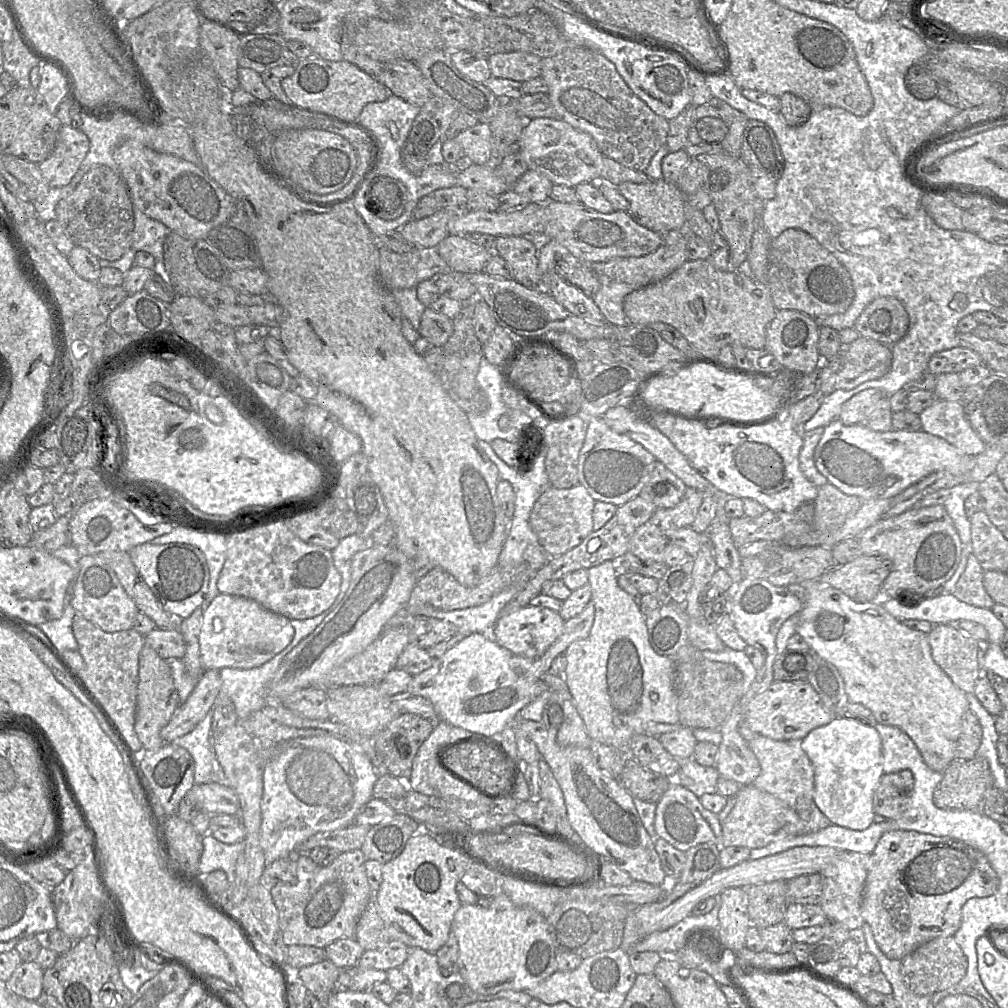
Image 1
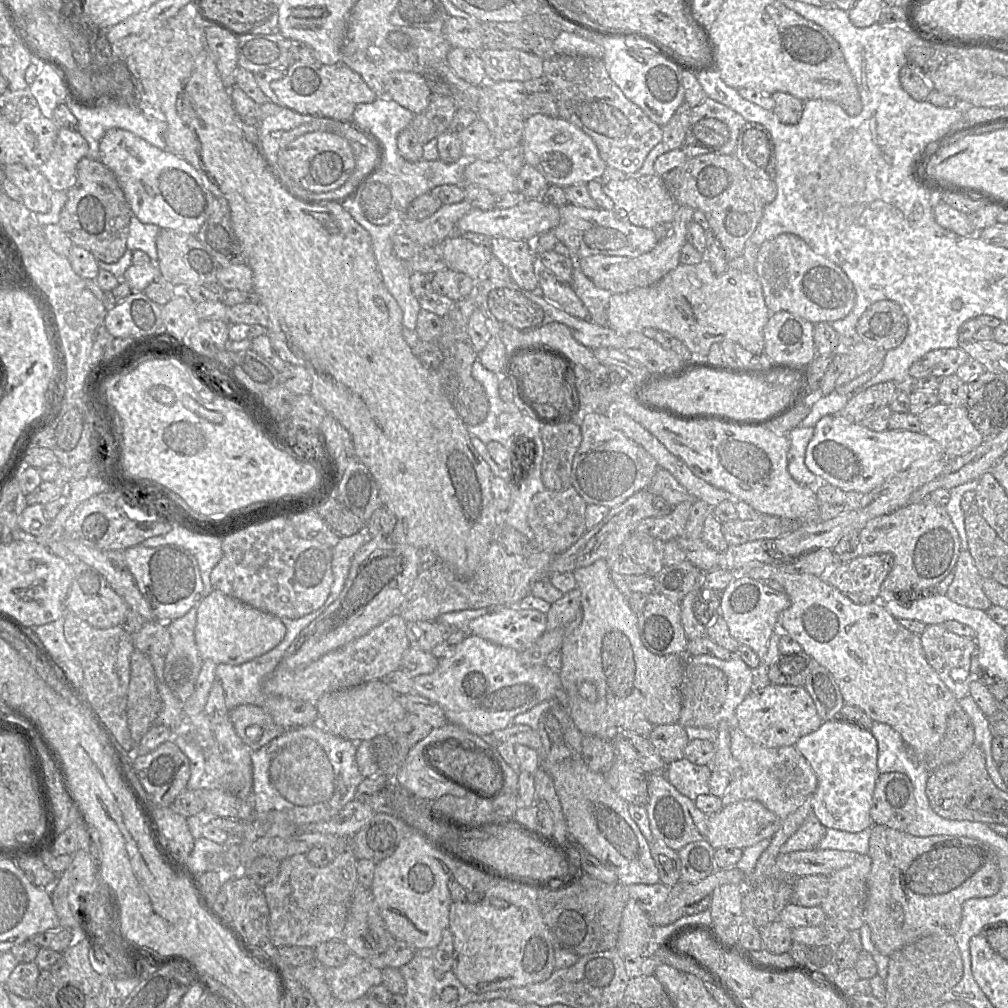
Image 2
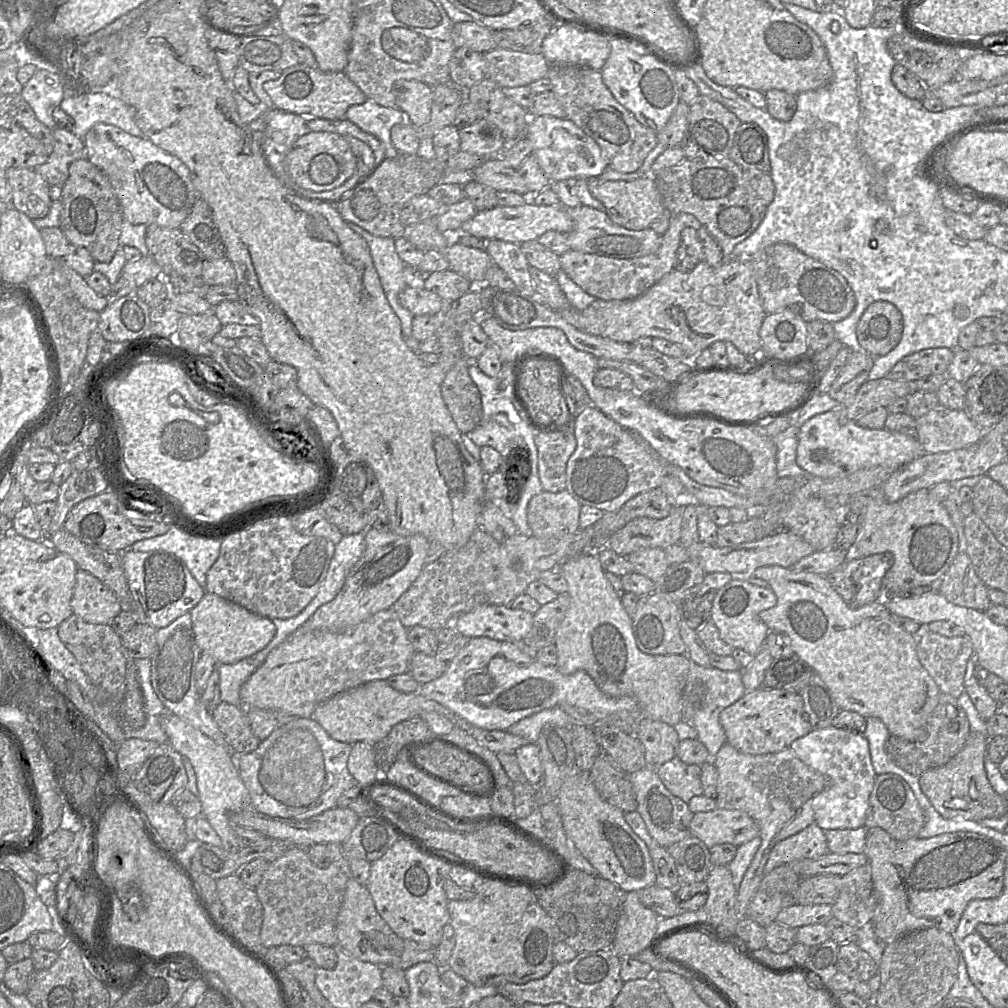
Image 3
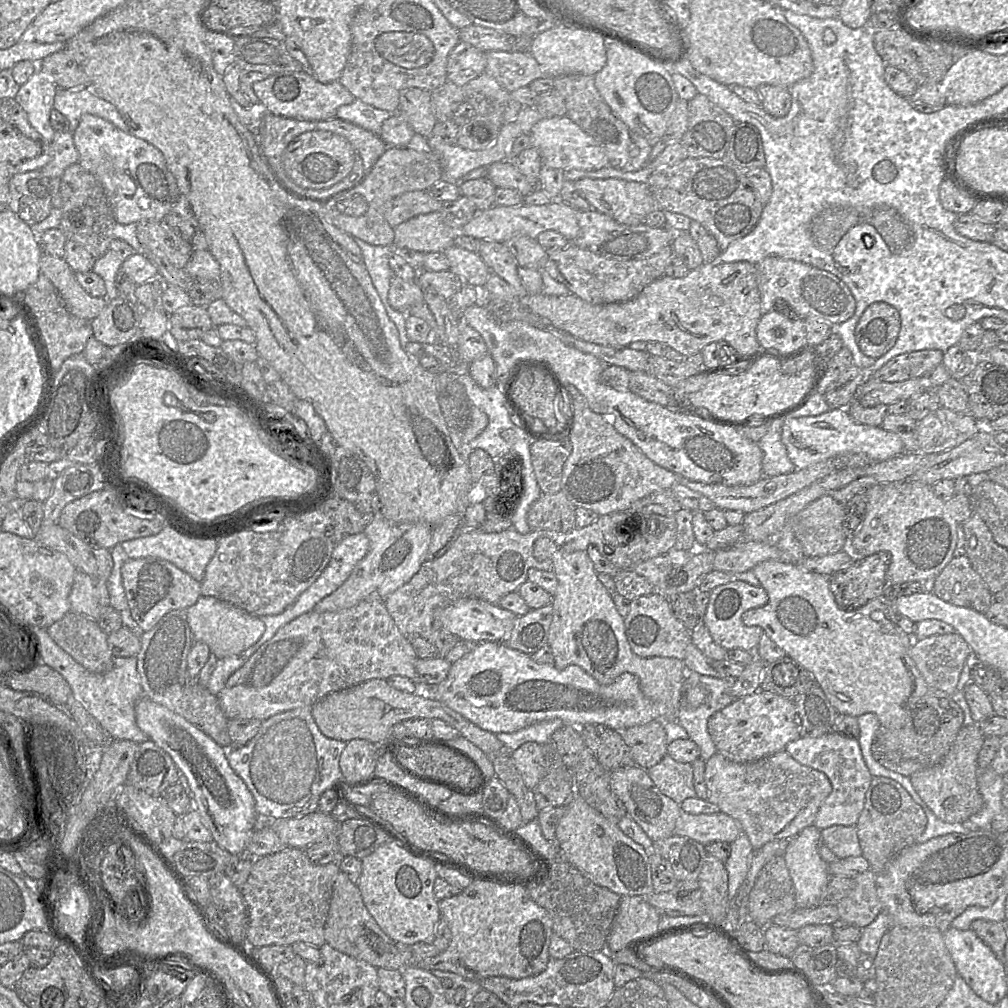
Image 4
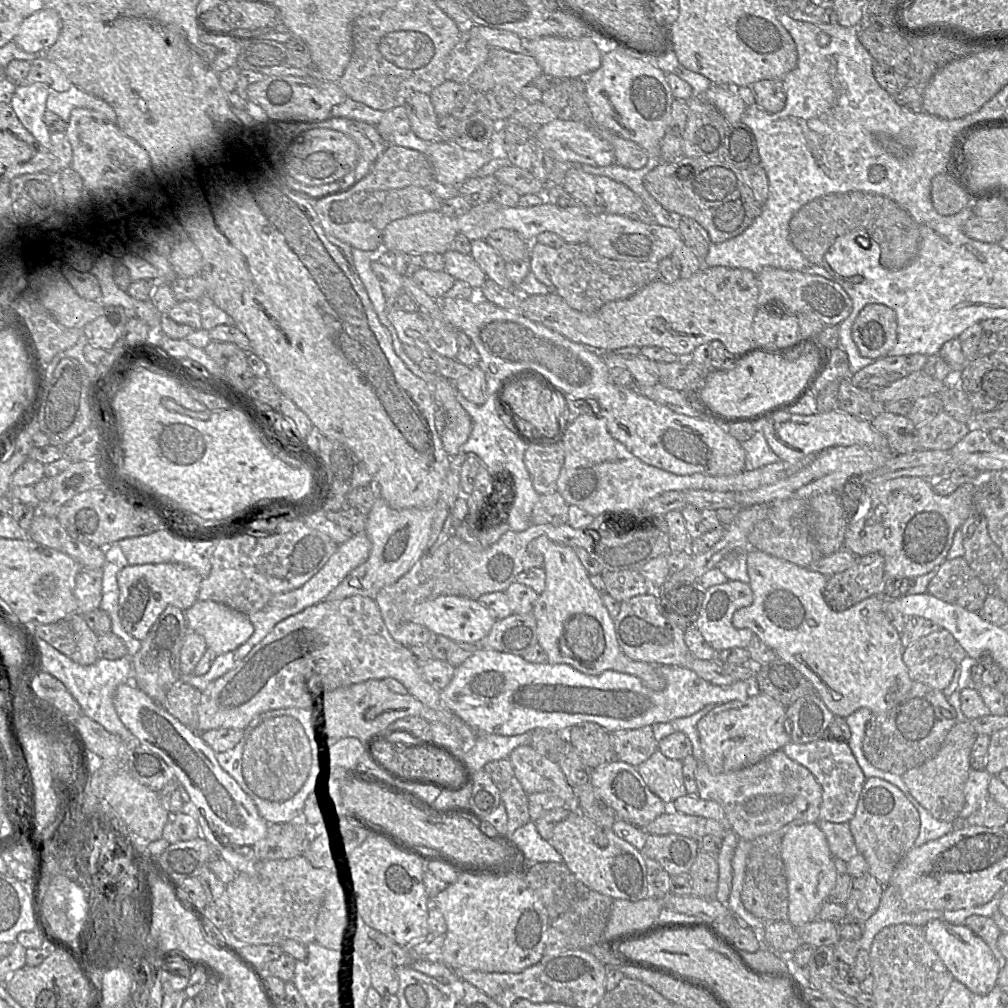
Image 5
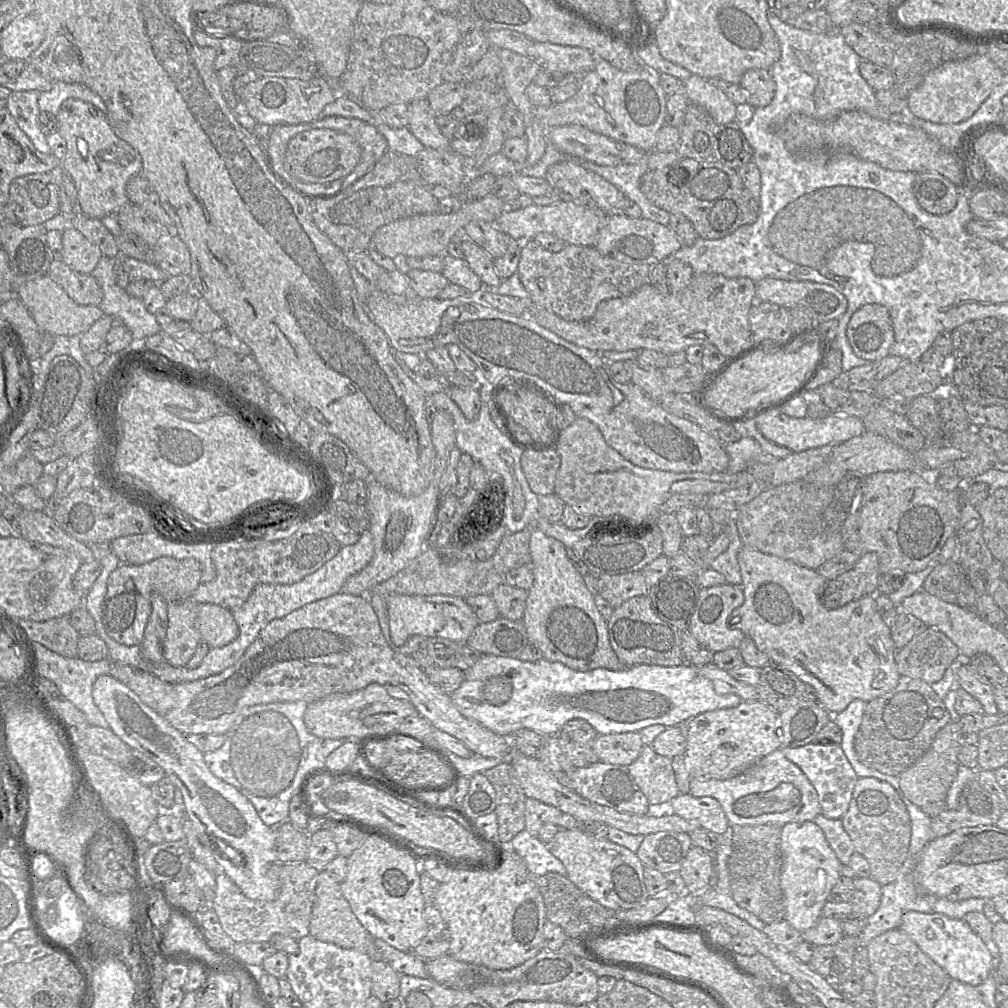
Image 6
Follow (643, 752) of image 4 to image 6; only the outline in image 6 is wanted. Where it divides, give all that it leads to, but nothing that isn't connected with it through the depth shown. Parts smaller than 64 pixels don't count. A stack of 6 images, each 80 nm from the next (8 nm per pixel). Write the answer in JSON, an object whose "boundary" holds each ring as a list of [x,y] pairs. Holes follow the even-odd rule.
{"boundary":[[[639,732],[598,735],[593,750],[598,762],[629,766],[639,756],[644,743]]]}

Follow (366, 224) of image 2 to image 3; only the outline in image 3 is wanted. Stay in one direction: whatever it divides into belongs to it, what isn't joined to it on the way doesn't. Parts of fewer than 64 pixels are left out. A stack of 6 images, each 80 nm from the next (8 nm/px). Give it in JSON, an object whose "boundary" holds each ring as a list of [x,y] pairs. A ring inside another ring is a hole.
{"boundary":[[[353,223],[349,226],[366,240],[385,296],[400,320],[402,335],[411,336],[414,315],[399,303],[399,294],[407,287],[403,276],[406,265],[396,252],[395,239],[374,236]]]}

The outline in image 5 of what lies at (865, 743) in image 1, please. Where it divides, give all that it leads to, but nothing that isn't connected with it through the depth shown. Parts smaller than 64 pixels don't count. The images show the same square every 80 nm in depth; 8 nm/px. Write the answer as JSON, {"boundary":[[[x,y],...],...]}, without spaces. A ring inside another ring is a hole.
{"boundary":[[[822,738],[806,744],[788,743],[782,750],[790,759],[807,768],[821,785],[819,821],[849,823],[855,814],[866,777],[848,743]]]}

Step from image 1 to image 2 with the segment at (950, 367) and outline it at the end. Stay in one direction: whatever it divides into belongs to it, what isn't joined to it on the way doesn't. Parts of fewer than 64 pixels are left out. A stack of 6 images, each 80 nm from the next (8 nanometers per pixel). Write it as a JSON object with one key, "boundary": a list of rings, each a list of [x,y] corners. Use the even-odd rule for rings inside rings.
{"boundary":[[[961,348],[937,349],[924,354],[909,369],[909,379],[954,375],[969,355]]]}

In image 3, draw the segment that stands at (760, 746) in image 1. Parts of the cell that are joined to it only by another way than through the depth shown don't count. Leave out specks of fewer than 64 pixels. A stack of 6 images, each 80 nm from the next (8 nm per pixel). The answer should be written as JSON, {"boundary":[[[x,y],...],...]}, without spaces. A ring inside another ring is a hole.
{"boundary":[[[726,742],[712,763],[718,776],[717,807],[741,810],[759,826],[760,847],[737,888],[735,911],[740,921],[746,917],[748,904],[764,877],[770,851],[778,842],[815,821],[813,799],[830,786],[830,779],[803,763],[789,747],[775,753],[750,755],[739,752]]]}

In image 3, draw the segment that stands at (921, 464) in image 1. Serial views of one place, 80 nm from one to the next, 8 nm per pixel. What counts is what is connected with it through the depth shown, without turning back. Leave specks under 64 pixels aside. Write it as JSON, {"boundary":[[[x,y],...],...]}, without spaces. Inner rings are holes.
{"boundary":[[[844,407],[817,414],[799,427],[797,464],[808,476],[841,478],[878,466],[901,468],[924,453],[915,436],[883,429],[870,429],[849,420]]]}

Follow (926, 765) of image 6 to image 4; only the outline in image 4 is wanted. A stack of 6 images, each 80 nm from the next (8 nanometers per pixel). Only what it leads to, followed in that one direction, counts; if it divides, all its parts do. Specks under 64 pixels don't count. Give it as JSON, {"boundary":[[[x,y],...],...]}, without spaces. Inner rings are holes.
{"boundary":[[[978,724],[963,726],[948,754],[940,763],[910,776],[911,784],[917,794],[934,815],[943,822],[963,823],[983,807],[983,798],[977,785],[979,774],[977,759],[984,739],[985,736]]]}

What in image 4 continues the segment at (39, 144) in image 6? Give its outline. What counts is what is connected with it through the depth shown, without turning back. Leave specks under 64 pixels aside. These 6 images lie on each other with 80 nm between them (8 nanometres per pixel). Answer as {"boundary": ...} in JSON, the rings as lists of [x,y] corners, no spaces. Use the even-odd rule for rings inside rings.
{"boundary":[[[38,70],[20,86],[14,98],[26,112],[31,126],[50,143],[56,132],[50,124],[50,113],[58,90],[51,76]]]}

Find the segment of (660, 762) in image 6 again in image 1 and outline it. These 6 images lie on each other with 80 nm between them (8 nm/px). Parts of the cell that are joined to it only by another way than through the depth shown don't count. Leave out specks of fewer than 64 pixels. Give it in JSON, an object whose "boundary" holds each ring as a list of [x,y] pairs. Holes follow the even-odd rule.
{"boundary":[[[687,759],[682,762],[673,780],[699,798],[704,794],[717,794],[719,777],[715,766],[702,766],[693,759]]]}

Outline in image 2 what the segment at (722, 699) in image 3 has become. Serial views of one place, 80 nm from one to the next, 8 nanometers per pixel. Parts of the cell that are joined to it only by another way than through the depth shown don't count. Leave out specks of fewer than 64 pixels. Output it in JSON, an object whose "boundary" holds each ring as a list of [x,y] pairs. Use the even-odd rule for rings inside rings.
{"boundary":[[[694,655],[690,656],[690,658],[695,664],[713,666],[725,673],[727,677],[727,693],[720,710],[720,723],[727,723],[730,727],[730,732],[732,729],[737,729],[736,708],[751,692],[753,670],[738,655],[732,655],[728,660],[721,660],[710,655]]]}

